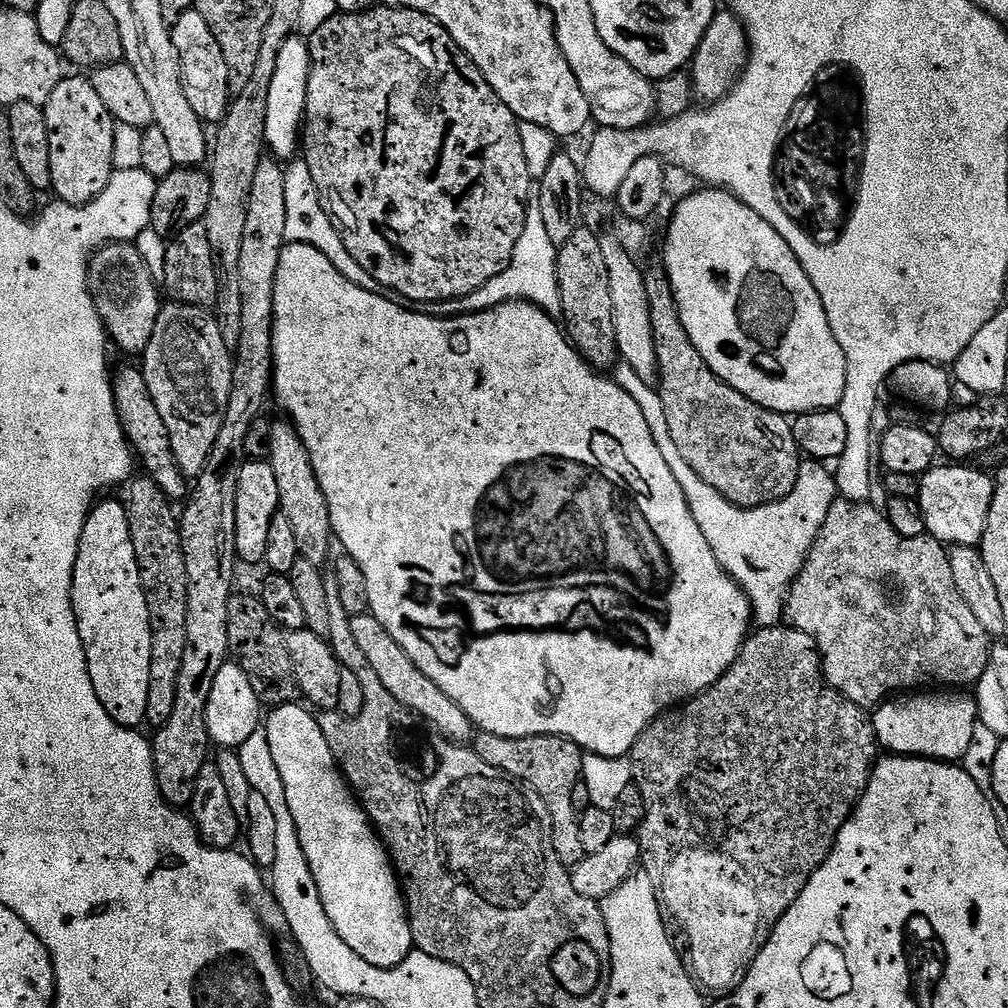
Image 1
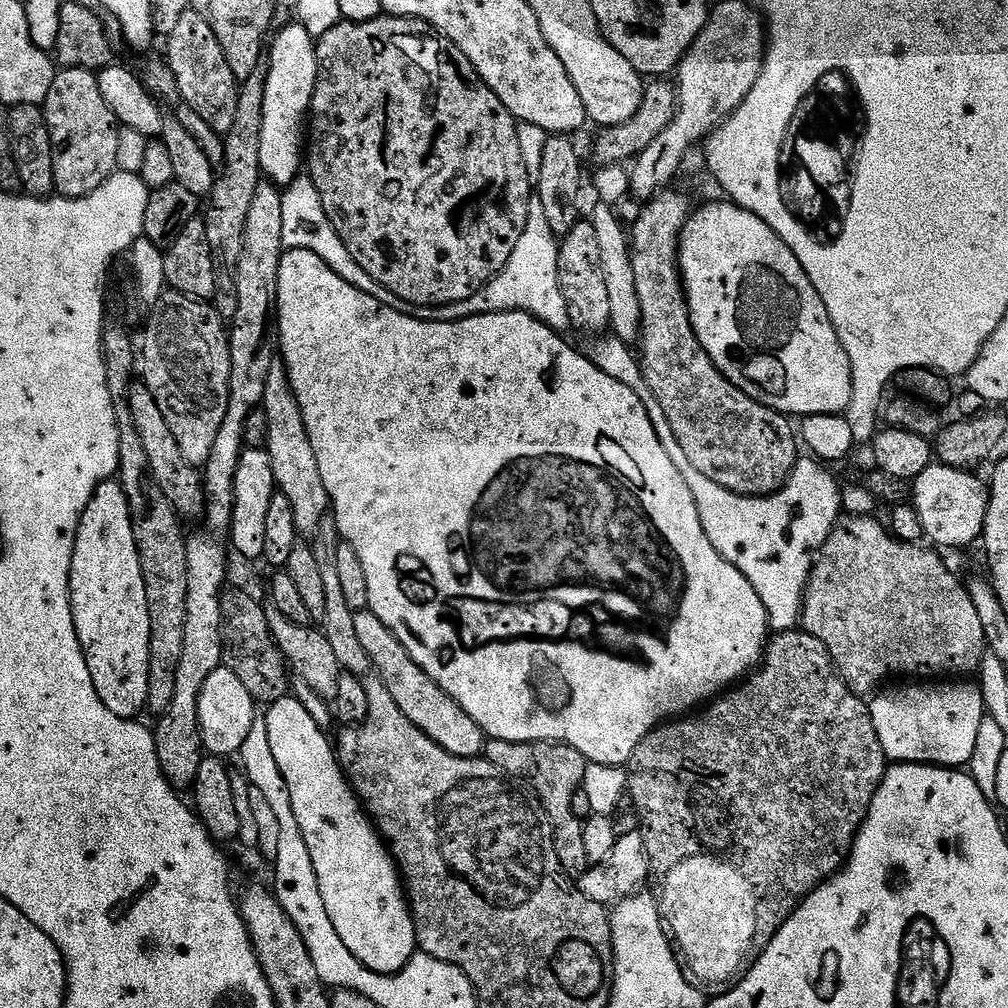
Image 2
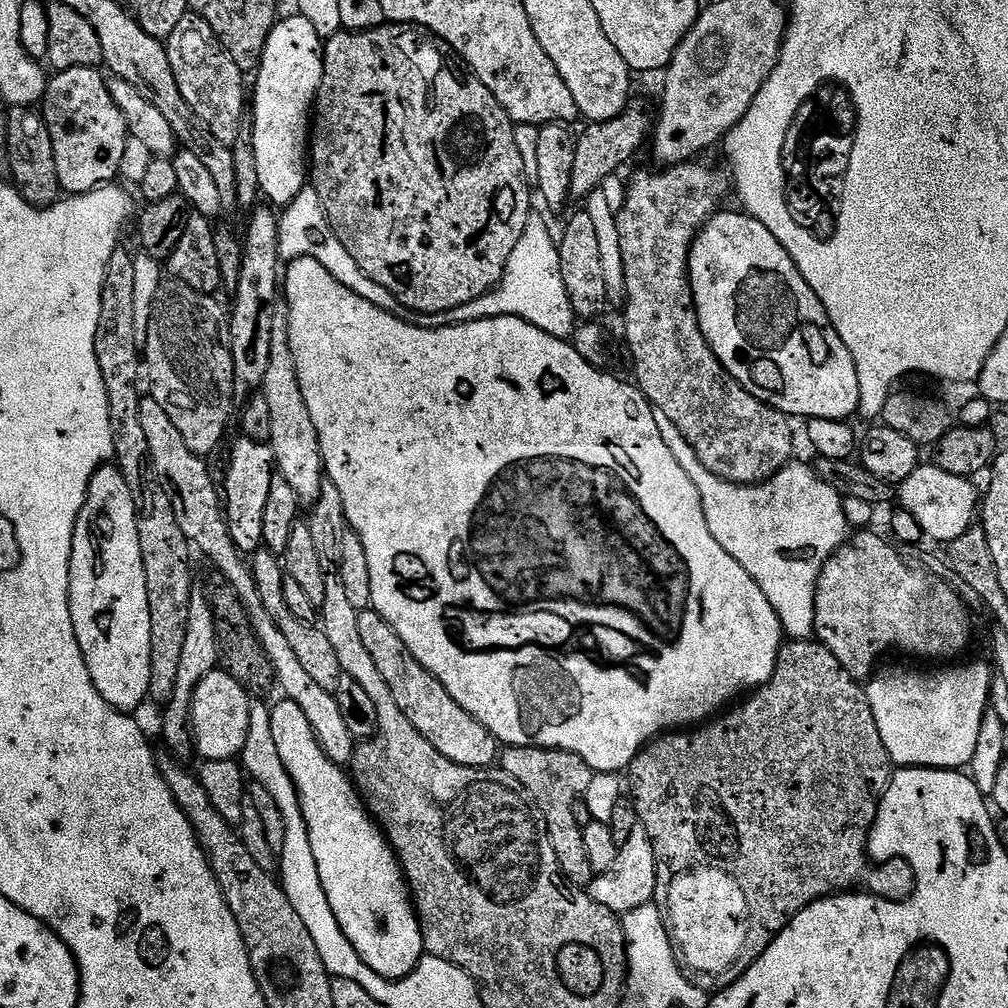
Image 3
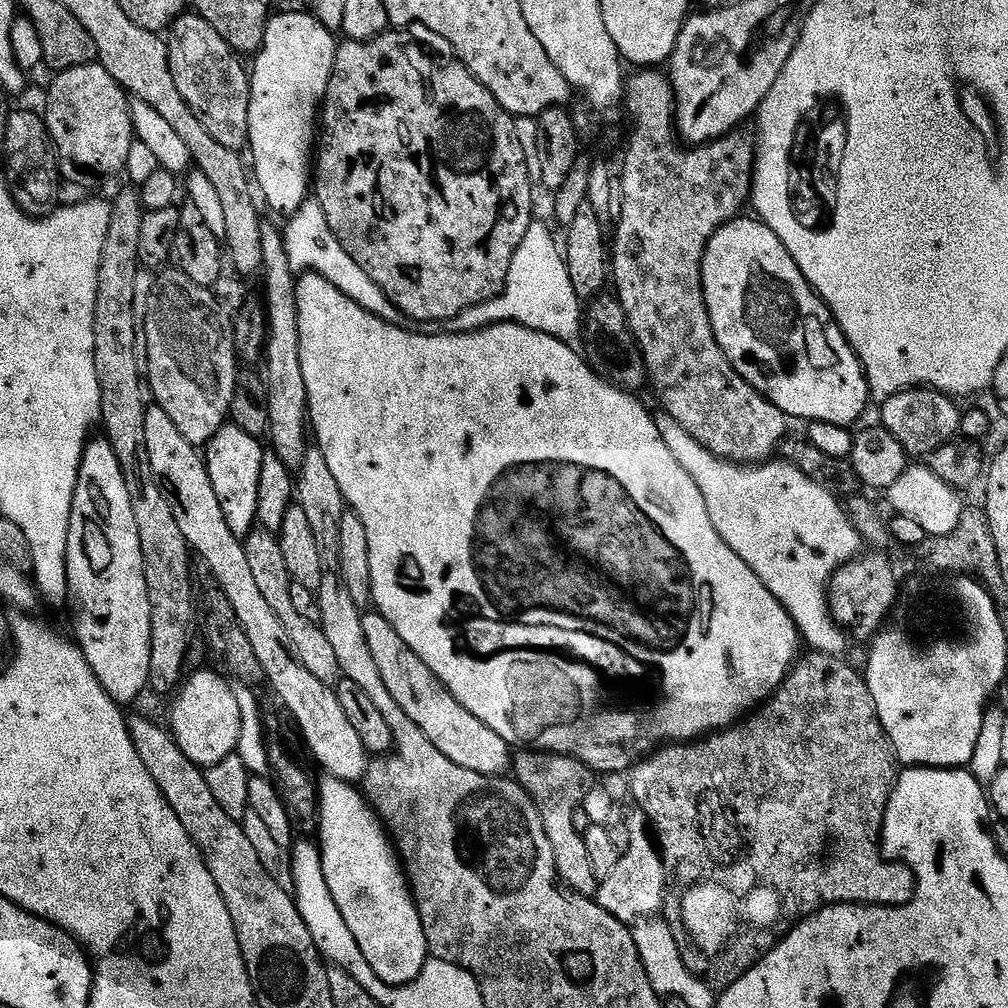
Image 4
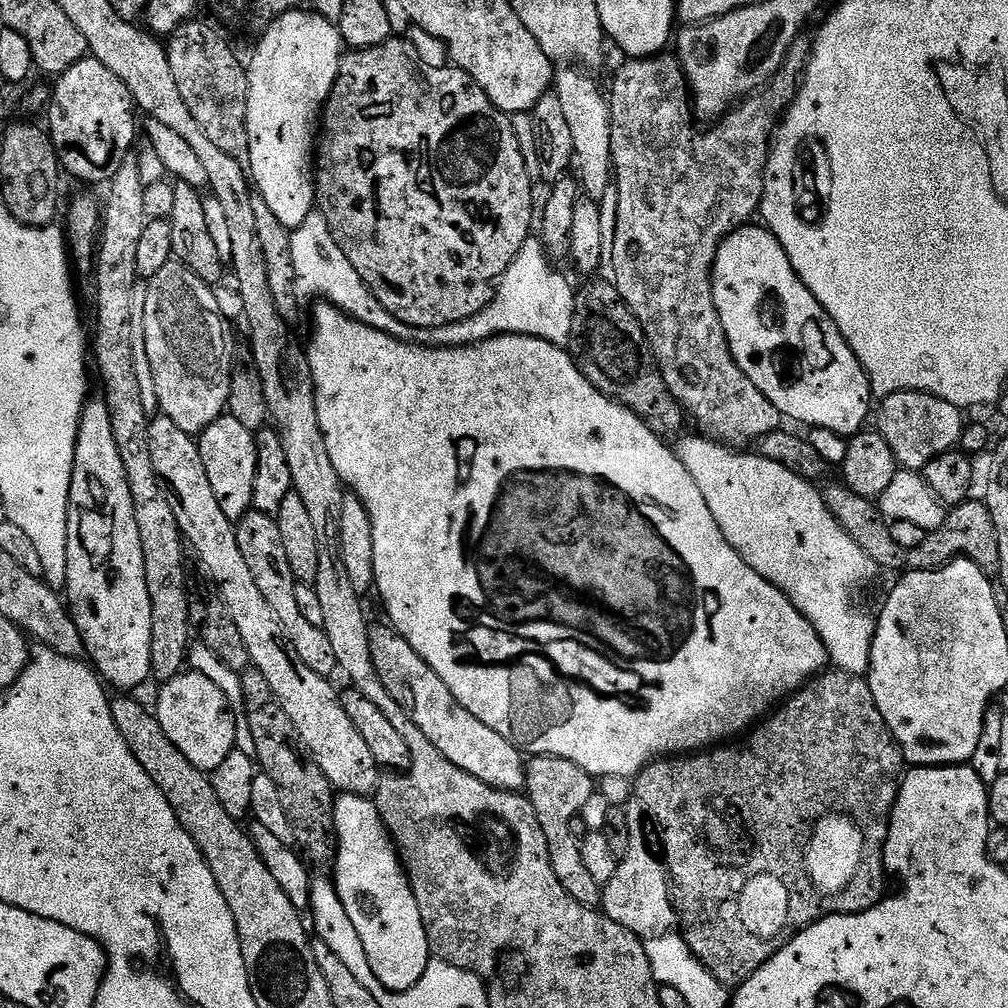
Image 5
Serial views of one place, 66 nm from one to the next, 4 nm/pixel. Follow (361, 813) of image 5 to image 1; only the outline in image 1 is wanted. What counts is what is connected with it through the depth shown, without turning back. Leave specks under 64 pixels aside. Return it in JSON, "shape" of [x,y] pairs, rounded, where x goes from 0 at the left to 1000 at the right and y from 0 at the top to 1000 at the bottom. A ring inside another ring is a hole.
{"shape":[[[298,696],[279,698],[267,706],[270,707],[267,710],[265,707],[264,721],[268,744],[272,747],[276,768],[280,768],[284,796],[288,800],[288,808],[292,808],[292,819],[296,819],[296,835],[300,835],[300,847],[304,847],[304,855],[308,855],[308,867],[312,867],[312,875],[315,875],[315,887],[319,891],[319,899],[323,899],[323,911],[327,911],[331,923],[335,923],[335,931],[339,931],[339,935],[343,935],[351,946],[367,954],[367,958],[395,958],[411,943],[411,938],[399,874],[389,850],[377,832],[376,825],[361,807],[353,787],[341,773],[337,759],[327,744],[327,736],[323,736],[323,728],[319,728],[316,713],[313,709],[310,711],[311,707]]]}

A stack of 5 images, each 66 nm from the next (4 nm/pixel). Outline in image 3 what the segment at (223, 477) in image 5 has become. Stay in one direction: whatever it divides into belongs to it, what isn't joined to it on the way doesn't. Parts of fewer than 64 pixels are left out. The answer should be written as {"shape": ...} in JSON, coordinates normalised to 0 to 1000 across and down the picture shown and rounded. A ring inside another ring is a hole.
{"shape":[[[241,435],[230,444],[230,457],[226,469],[220,472],[220,499],[226,518],[226,529],[232,542],[240,550],[257,548],[262,544],[260,521],[264,498],[268,495],[268,478],[272,471],[274,455],[266,440],[257,440]]]}

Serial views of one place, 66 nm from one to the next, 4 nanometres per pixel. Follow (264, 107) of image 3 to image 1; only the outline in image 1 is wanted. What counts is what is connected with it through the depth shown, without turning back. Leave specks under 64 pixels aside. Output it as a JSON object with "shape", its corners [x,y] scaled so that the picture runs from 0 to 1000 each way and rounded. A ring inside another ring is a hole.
{"shape":[[[292,34],[287,40],[280,42],[280,50],[276,50],[276,62],[272,65],[272,78],[268,81],[268,97],[264,97],[262,134],[265,150],[279,161],[289,160],[300,143],[300,124],[309,64],[306,40],[302,36]]]}

